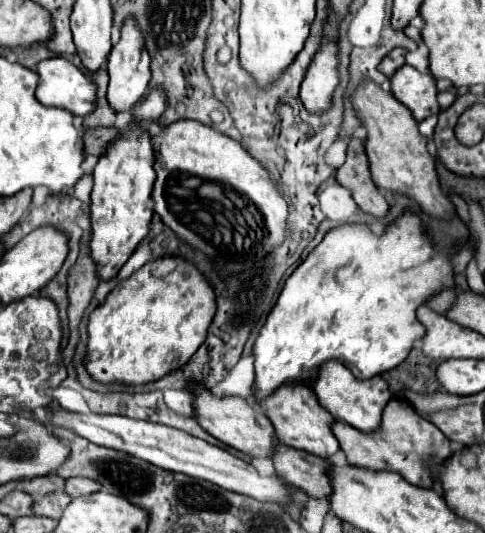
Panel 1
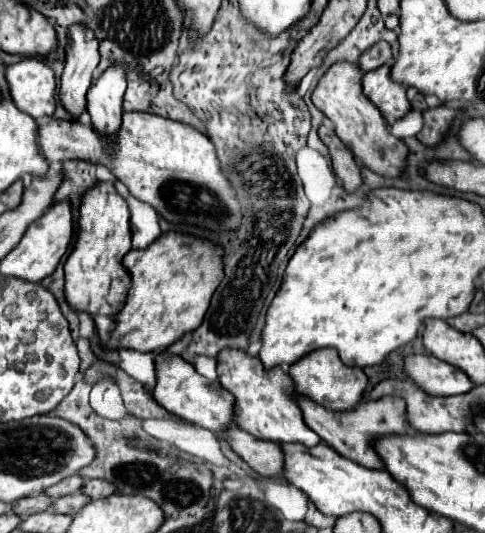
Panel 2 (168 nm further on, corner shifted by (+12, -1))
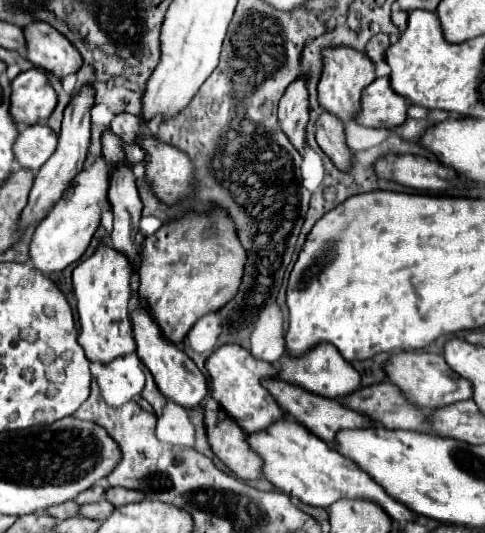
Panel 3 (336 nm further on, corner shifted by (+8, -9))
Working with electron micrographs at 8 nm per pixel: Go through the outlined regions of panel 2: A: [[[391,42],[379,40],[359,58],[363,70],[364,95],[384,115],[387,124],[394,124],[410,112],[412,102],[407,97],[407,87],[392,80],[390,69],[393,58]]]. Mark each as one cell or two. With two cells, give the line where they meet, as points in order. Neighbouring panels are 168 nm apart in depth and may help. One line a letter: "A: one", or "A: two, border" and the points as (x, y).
A: two, border (390, 64), (384, 63), (363, 73)

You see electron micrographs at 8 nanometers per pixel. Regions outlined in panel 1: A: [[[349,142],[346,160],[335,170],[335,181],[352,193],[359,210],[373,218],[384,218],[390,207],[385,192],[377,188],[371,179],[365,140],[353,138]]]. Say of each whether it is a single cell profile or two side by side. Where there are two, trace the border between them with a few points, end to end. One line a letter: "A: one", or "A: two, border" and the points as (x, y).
A: one

